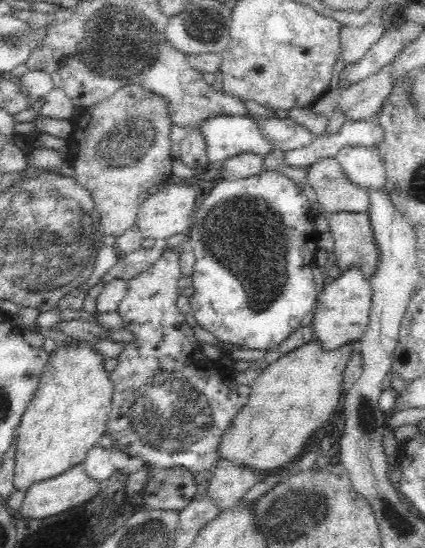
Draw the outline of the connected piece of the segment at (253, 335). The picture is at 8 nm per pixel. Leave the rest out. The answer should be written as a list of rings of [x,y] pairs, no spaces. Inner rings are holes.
[[[272,170],[239,179],[226,175],[211,189],[186,233],[196,258],[191,274],[194,293],[188,300],[199,327],[213,333],[219,341],[267,352],[278,348],[300,327],[319,297],[313,282],[313,266],[320,233],[315,228],[315,206],[307,199],[289,177]]]

